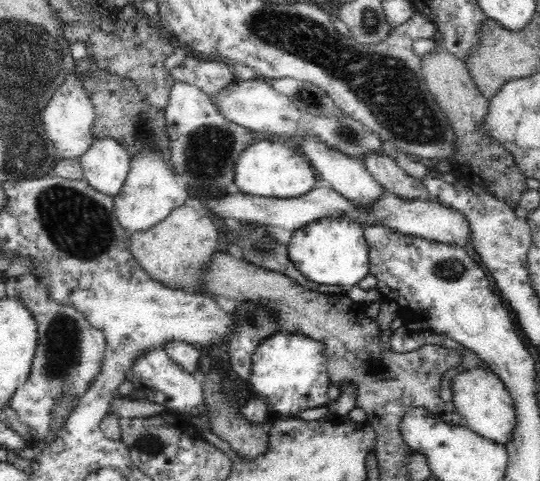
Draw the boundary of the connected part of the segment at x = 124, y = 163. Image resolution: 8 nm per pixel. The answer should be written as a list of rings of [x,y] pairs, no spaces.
[[[95,138],[80,158],[83,178],[94,190],[110,197],[119,196],[128,176],[130,160],[127,149],[119,141]]]

